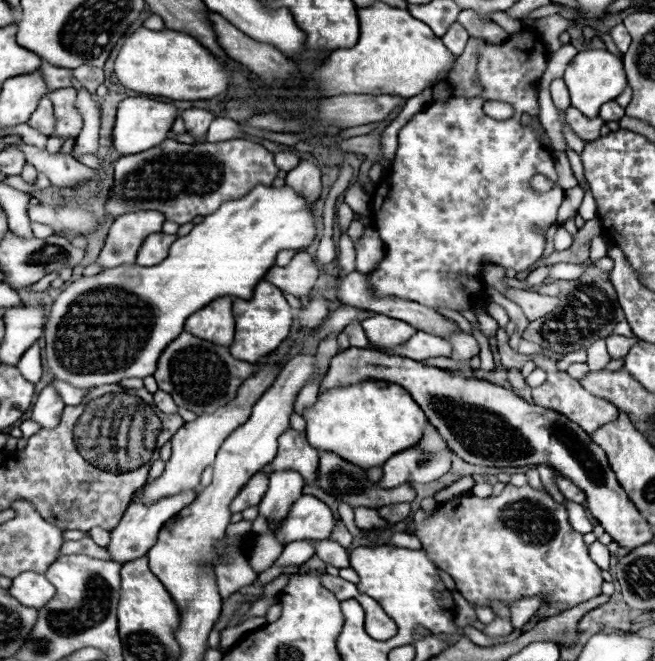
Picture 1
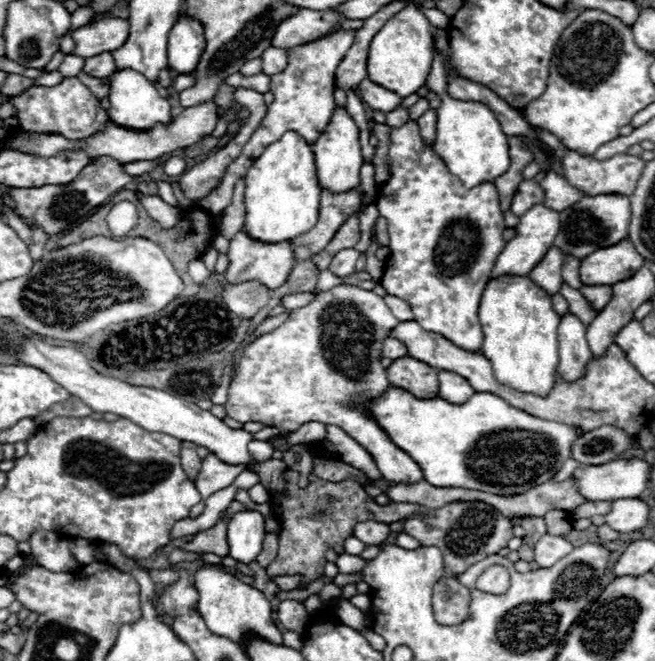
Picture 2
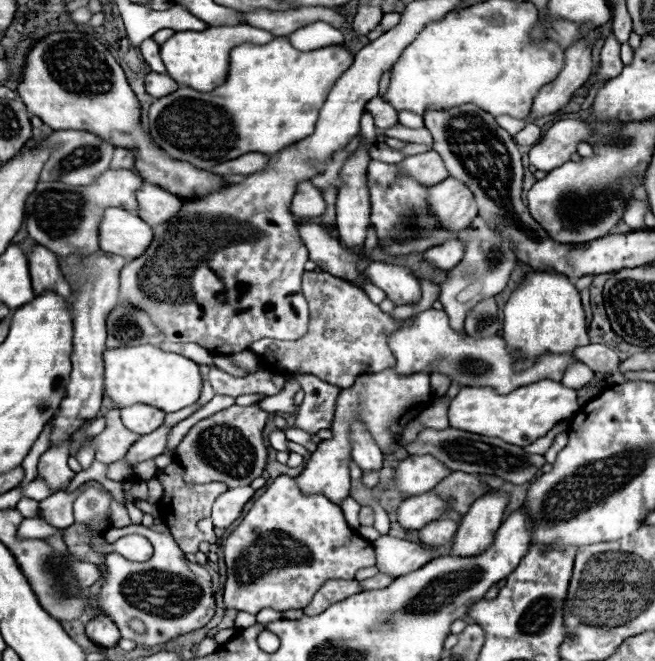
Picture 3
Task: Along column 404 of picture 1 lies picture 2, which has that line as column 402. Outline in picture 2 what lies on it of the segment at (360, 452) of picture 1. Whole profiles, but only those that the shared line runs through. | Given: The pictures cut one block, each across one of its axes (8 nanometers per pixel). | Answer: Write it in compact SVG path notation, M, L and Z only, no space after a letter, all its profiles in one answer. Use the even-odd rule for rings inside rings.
M390 388L382 400L370 404L370 412L378 416L378 424L386 428L386 434L398 444L398 448L406 450L406 454L418 462L430 484L438 484L438 488L454 486L482 490L496 496L516 496L552 480L570 458L572 444L582 436L582 430L576 426L526 414L490 392L476 392L466 404L456 406L438 396L434 400L418 400L400 388Z

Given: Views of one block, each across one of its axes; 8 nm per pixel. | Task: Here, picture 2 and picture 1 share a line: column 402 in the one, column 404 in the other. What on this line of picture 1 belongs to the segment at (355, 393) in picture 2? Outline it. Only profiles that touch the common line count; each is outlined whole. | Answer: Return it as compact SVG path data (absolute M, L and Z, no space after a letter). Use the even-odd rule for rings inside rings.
M428 424L418 446L394 454L382 466L382 480L378 482L378 486L396 488L396 484L406 482L428 484L432 480L438 480L442 474L450 470L452 456L454 454L448 448L448 444L444 444L436 428Z

